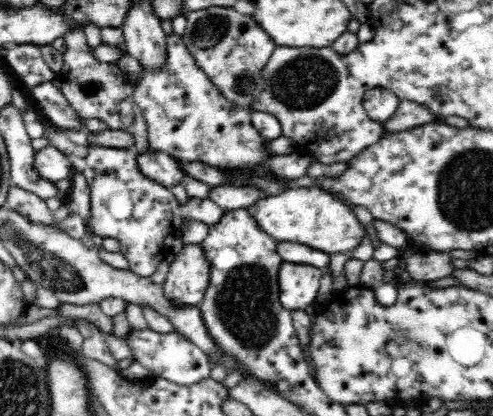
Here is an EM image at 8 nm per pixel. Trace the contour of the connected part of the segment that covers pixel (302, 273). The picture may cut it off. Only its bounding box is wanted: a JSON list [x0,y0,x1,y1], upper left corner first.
[278,262,326,310]

